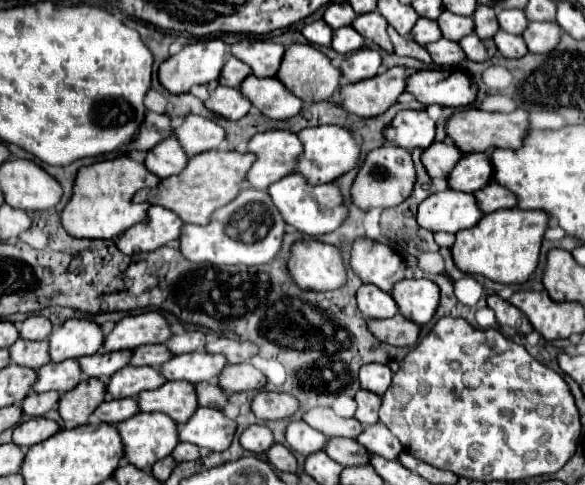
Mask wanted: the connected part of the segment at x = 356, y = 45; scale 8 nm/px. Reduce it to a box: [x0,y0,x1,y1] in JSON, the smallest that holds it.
[332,26,364,54]

